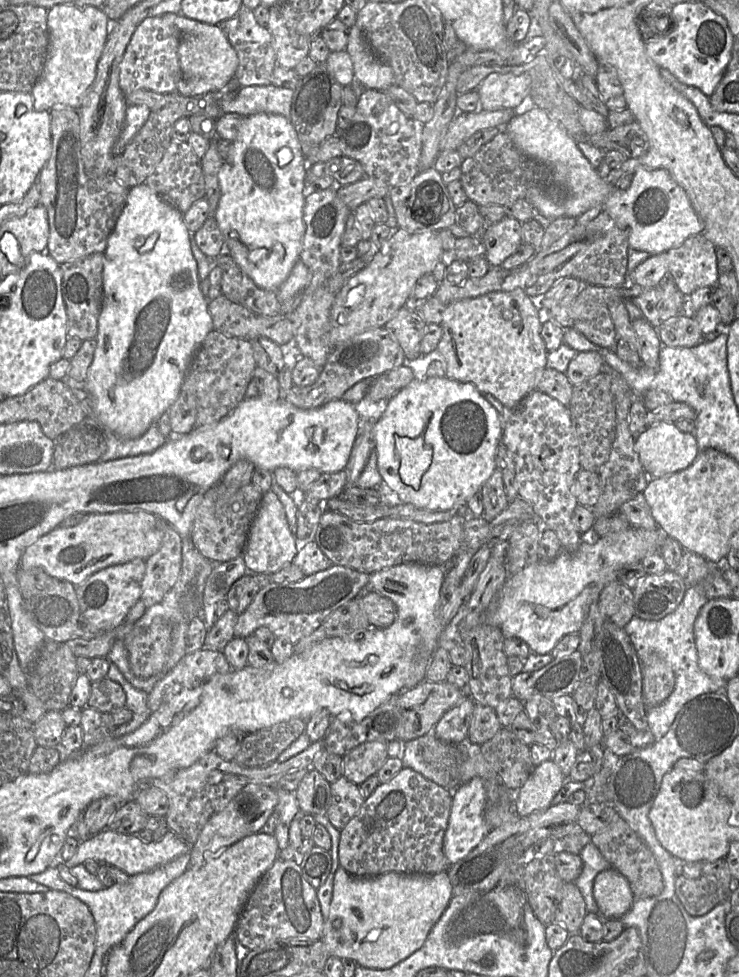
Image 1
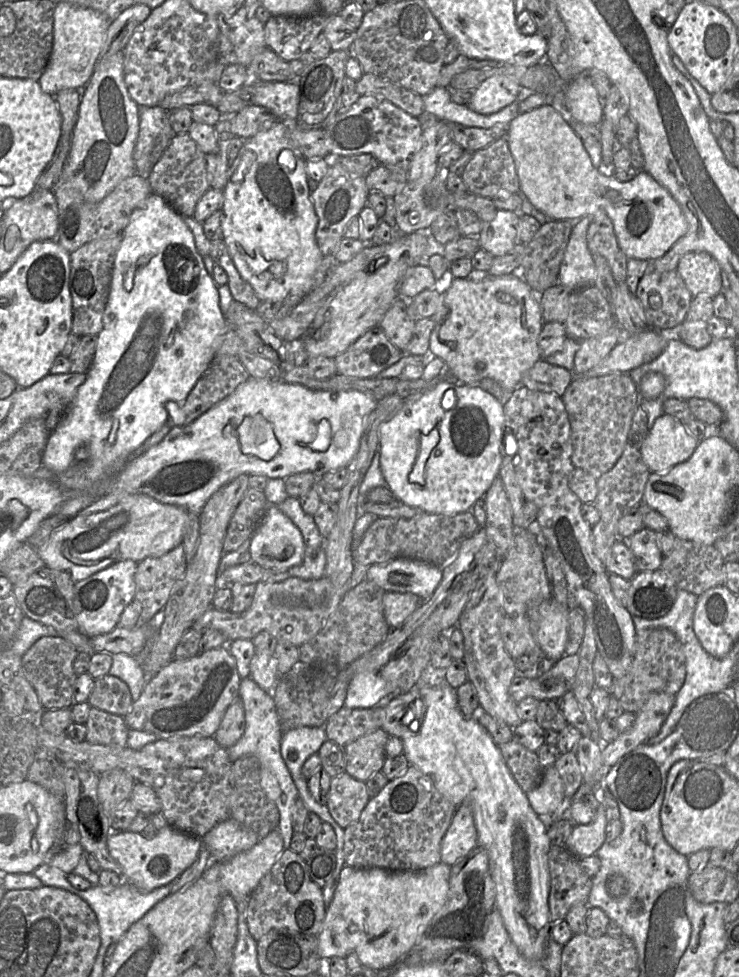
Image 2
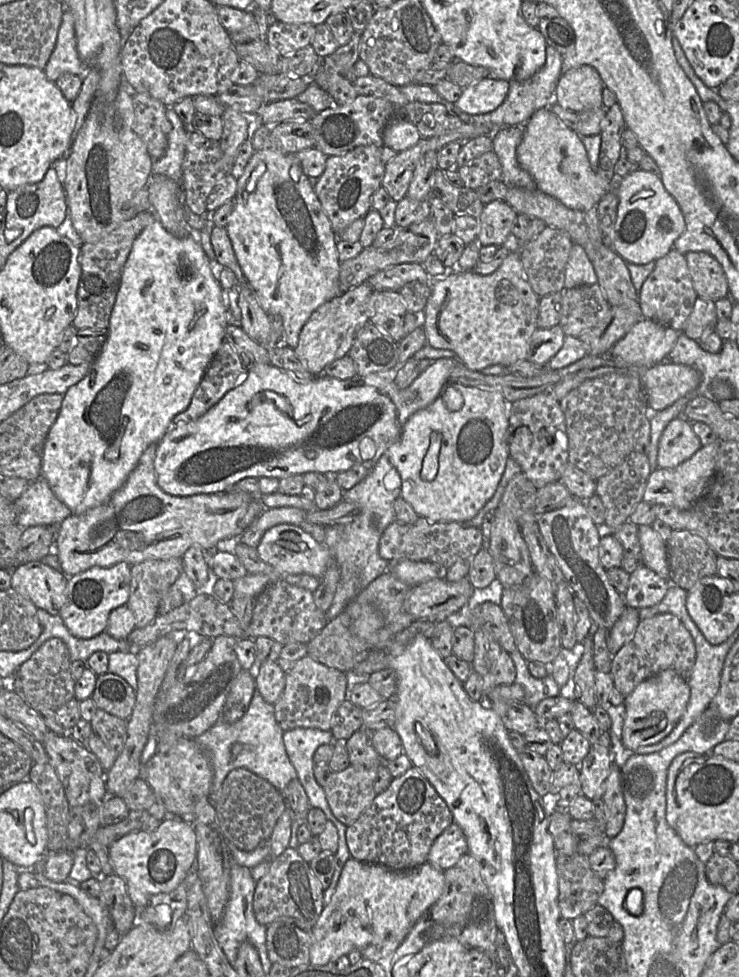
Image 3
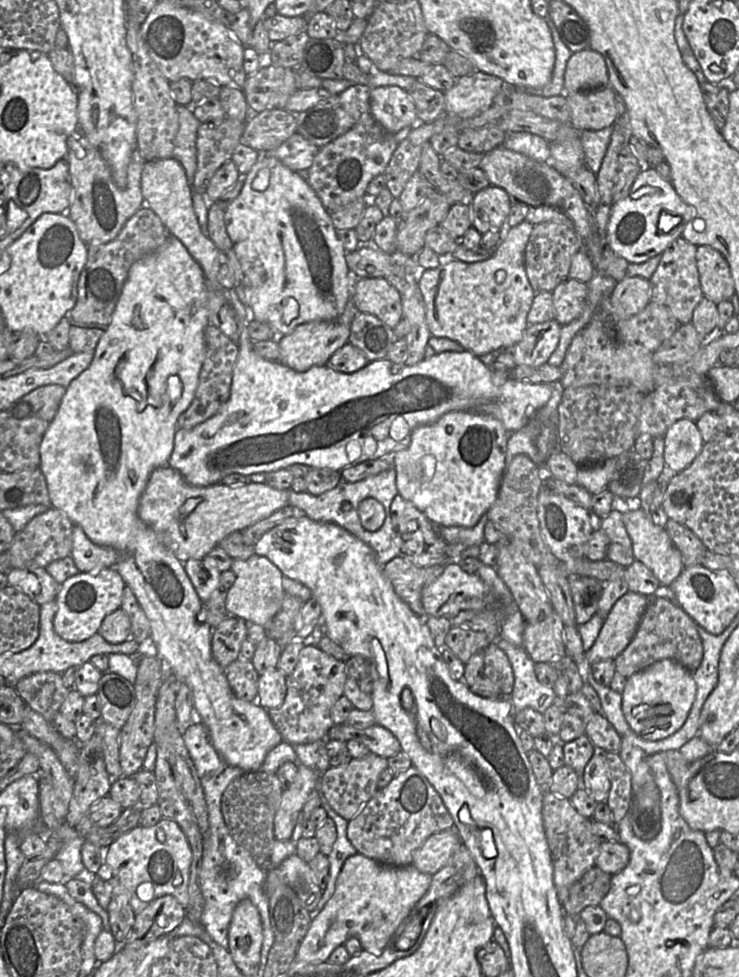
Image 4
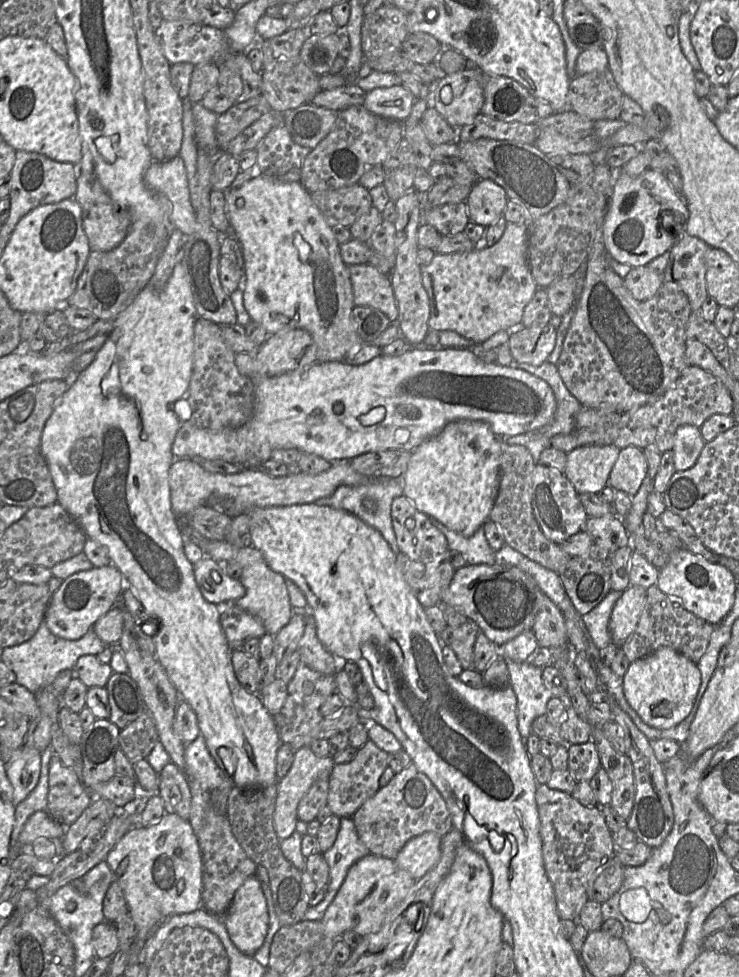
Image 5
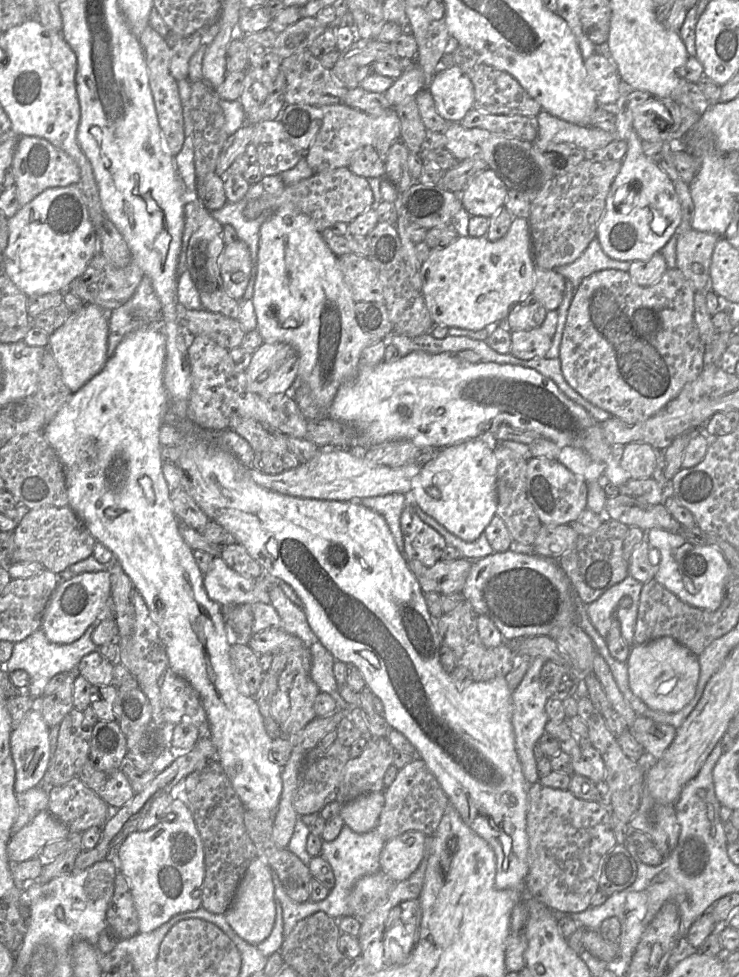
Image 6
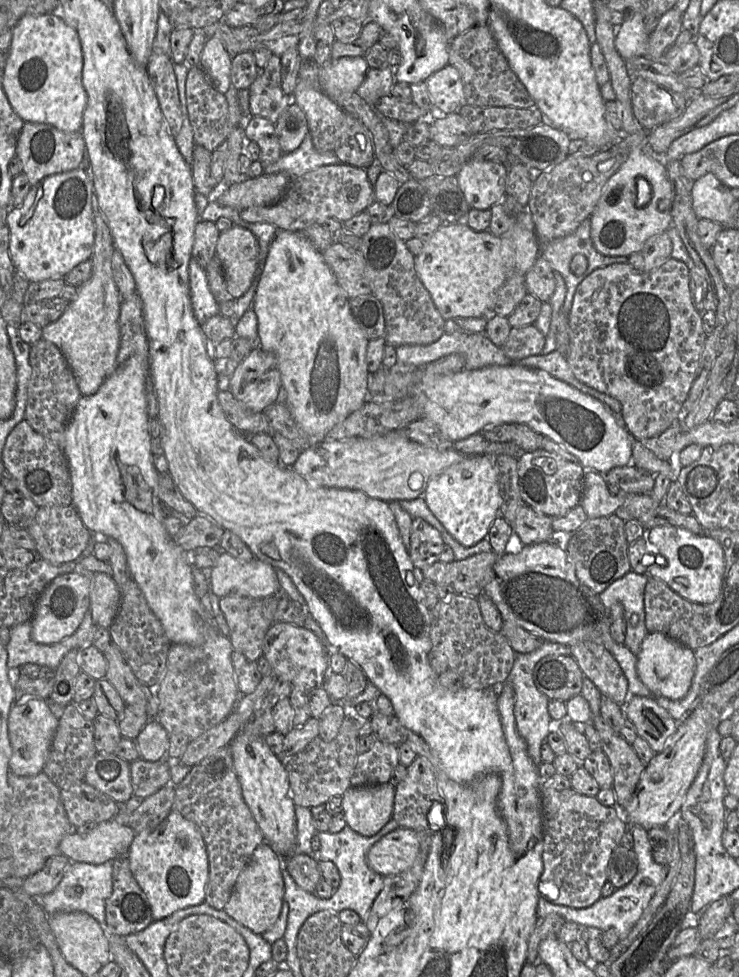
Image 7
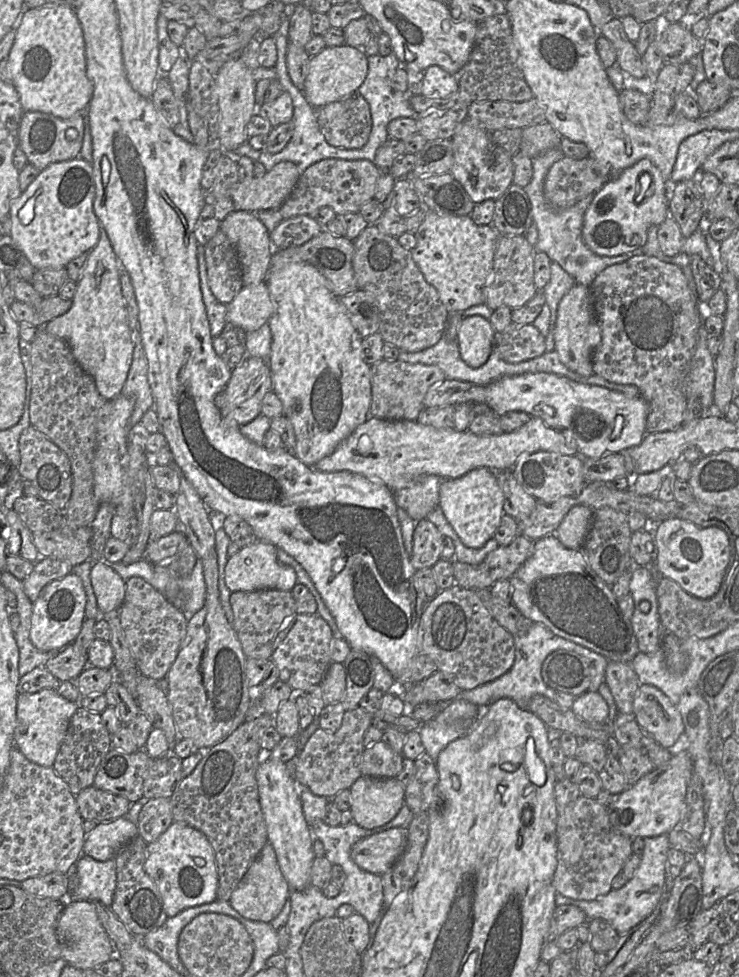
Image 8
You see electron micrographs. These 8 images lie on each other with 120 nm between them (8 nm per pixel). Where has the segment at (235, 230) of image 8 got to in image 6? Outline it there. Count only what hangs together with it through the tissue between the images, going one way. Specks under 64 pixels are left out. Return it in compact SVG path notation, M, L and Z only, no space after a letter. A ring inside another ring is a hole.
M241 240L225 245L219 257L220 275L226 292L236 301L243 299L251 274L249 249Z

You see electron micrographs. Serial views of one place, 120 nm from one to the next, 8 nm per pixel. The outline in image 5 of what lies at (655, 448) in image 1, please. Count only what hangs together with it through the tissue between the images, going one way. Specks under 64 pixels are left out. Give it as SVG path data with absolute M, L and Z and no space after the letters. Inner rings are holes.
M684 424L677 428L672 448L674 467L676 471L684 471L692 468L706 441L703 439L698 427Z

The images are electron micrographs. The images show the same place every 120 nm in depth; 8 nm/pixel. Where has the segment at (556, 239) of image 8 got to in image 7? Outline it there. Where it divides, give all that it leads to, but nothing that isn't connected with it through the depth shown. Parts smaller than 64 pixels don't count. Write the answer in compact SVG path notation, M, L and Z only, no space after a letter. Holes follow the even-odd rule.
M590 218L585 219L573 233L541 244L540 256L562 275L566 283L567 293L562 311L567 315L572 308L577 287L594 270L627 263L629 260L629 256L605 256L595 249L591 239ZM577 254L584 255L588 260L587 270L580 276L574 275L570 269L570 262Z

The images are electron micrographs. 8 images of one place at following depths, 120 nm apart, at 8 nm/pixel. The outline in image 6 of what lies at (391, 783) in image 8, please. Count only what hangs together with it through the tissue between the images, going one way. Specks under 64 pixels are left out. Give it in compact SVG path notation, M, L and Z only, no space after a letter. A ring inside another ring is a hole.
M383 791L366 793L343 804L339 814L351 830L367 833L376 827L384 801Z

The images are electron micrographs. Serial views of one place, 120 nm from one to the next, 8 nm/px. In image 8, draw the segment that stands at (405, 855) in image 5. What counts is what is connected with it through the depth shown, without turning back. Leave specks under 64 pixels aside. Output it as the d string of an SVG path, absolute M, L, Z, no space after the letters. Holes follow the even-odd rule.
M394 827L360 839L351 847L350 856L361 869L381 876L401 856L406 842L407 828Z

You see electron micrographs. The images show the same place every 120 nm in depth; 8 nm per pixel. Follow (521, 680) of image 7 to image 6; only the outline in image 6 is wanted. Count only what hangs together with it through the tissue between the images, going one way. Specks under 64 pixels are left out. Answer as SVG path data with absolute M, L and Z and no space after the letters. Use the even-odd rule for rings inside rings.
M534 658L522 681L512 693L512 724L515 734L515 747L522 772L528 784L533 784L540 779L537 771L537 759L534 756L534 745L545 733L545 725L549 720L545 709L549 698L542 691L539 683L540 671L546 662L547 660L544 658Z

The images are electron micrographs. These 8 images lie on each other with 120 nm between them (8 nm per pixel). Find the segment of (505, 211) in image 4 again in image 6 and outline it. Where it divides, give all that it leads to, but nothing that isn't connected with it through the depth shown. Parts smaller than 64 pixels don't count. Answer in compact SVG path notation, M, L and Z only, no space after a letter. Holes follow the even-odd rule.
M490 168L478 174L460 194L464 209L471 216L492 217L504 207L508 188Z

